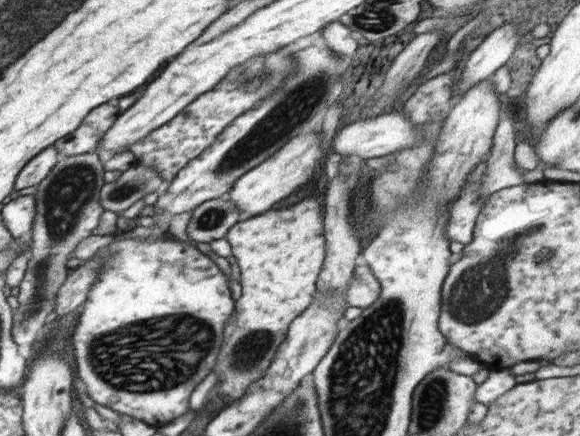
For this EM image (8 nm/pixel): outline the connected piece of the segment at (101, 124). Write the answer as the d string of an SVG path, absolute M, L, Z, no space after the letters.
M114 100L98 106L98 110L92 109L74 132L55 142L54 146L57 148L60 156L94 152L99 145L102 135L117 119L118 112L120 110L118 110Z

